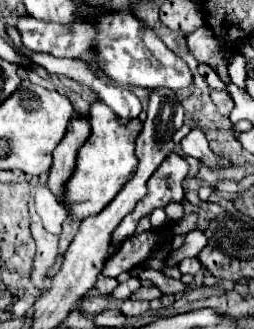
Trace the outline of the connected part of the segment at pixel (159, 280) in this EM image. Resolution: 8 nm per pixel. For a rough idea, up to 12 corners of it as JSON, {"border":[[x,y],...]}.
{"border":[[142,270],[138,276],[150,280],[163,294],[175,295],[187,288],[181,280],[162,272]]}

